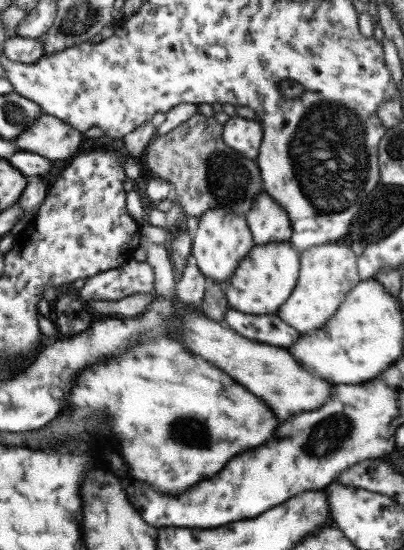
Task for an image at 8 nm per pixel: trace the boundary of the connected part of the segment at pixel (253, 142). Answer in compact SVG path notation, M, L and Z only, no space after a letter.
M237 115L230 117L224 126L222 137L225 138L225 144L247 158L254 159L260 151L263 133L261 126Z

